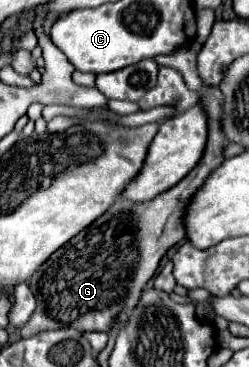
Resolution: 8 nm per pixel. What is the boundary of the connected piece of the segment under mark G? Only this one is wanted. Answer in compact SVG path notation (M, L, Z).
M193 38L189 44L177 48L177 52L155 56L155 62L159 66L179 70L189 90L201 90L205 94L201 104L209 116L209 140L203 158L179 184L147 202L133 202L123 196L117 198L103 216L53 252L29 278L29 288L37 300L37 310L29 322L21 326L21 338L61 328L75 328L79 332L109 332L123 310L131 312L137 306L137 300L141 298L147 282L153 278L161 256L185 238L187 206L209 174L225 160L223 148L227 146L225 134L221 132L223 96L217 86L203 86L195 66L199 50L201 42Z

